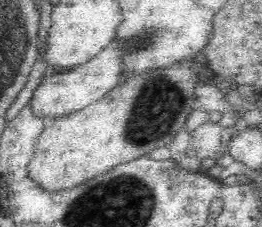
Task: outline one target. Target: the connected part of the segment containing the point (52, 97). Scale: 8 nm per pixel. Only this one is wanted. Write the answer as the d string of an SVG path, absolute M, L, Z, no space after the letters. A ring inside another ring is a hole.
M142 34L127 40L114 38L92 59L70 68L69 71L62 71L53 75L49 74L49 76L42 79L42 83L34 91L33 97L29 101L32 104L32 110L38 116L54 119L68 112L78 111L80 108L95 102L121 84L122 73L124 73L124 57L128 57L130 53L140 53L144 47L146 47L146 44L144 44Z

